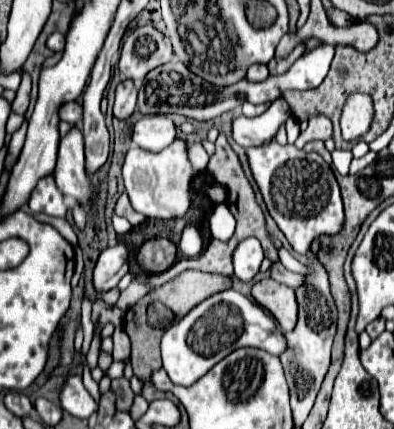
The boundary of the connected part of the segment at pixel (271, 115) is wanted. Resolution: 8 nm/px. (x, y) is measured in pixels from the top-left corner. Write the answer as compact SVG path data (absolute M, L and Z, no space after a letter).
M285 99L273 101L273 105L259 117L243 117L235 115L231 119L231 131L233 131L233 141L239 143L241 147L259 147L275 137L275 131L281 123L285 123L291 117L289 105Z

